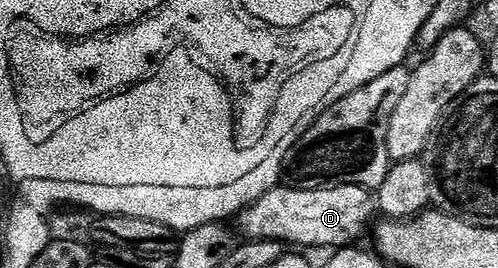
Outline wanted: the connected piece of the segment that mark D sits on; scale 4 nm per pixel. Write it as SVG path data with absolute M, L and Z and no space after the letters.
M287 186L272 188L262 198L248 205L235 217L234 224L245 241L273 240L285 246L297 244L300 248L328 248L339 250L347 248L373 223L372 215L377 215L378 204L373 193L362 186L338 186L318 190L298 190Z

